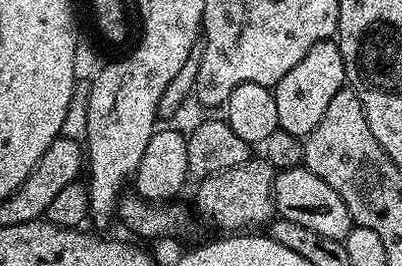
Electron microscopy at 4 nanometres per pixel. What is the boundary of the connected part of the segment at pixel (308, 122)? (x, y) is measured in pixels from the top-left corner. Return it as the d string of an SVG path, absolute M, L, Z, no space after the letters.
M337 41L312 44L312 48L308 48L308 56L304 56L304 60L300 60L300 64L296 64L296 68L292 68L292 72L288 72L288 76L284 76L272 88L276 96L278 129L305 139L312 128L316 128L316 124L324 120L324 111L332 101L332 96L336 96L336 92L340 92L345 86L344 60L340 56Z

